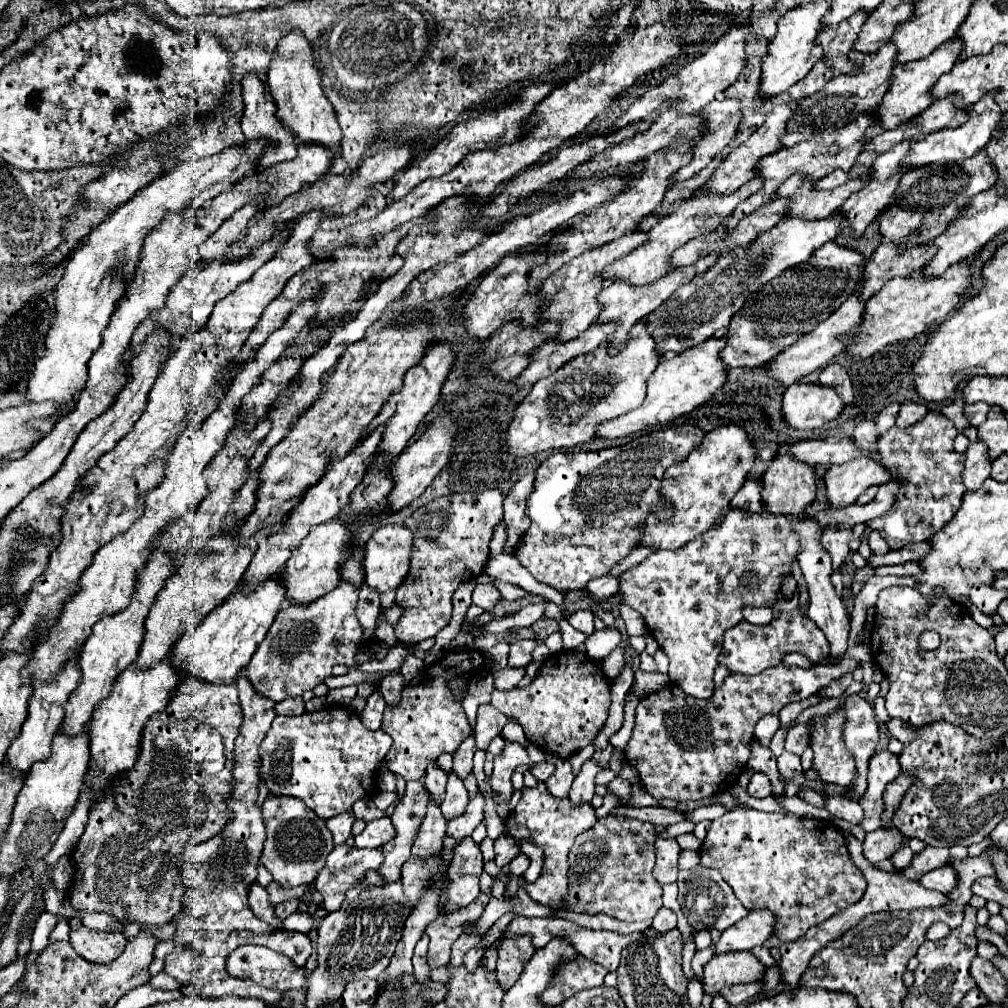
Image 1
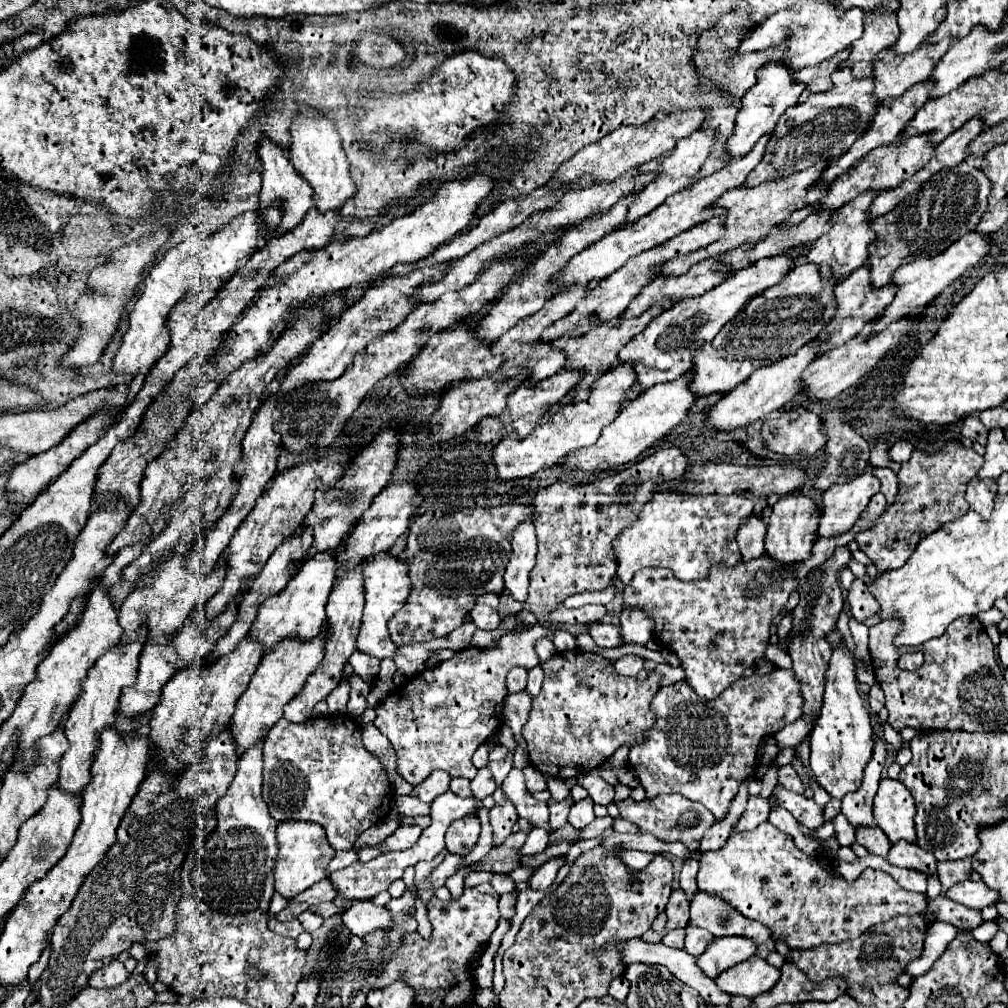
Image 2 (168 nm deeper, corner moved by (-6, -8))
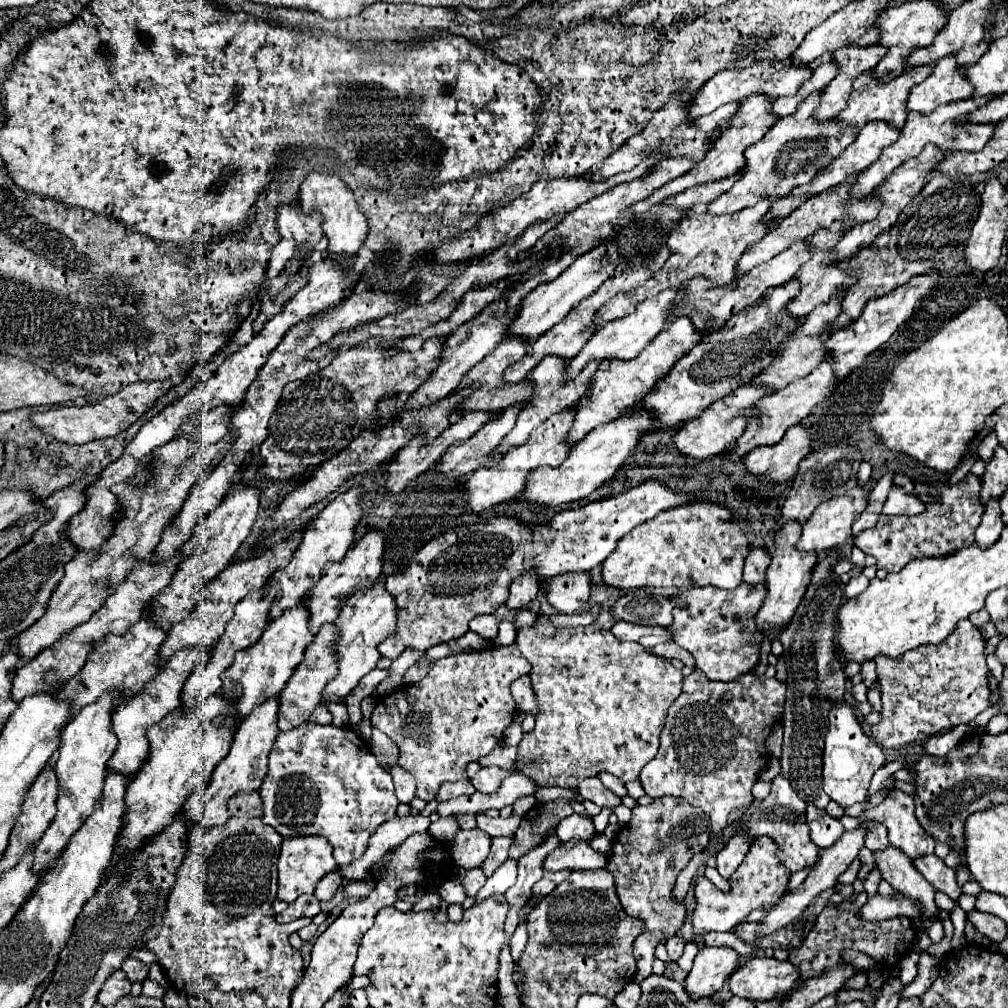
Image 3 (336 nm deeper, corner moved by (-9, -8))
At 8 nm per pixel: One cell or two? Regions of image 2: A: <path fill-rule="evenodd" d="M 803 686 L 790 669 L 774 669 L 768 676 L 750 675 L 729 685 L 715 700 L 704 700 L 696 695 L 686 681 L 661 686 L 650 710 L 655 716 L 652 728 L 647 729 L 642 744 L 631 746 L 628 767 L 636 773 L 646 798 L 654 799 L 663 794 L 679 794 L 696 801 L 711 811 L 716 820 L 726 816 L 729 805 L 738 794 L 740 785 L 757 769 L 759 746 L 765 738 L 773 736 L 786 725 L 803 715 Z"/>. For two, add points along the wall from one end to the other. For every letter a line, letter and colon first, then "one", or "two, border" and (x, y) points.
A: one

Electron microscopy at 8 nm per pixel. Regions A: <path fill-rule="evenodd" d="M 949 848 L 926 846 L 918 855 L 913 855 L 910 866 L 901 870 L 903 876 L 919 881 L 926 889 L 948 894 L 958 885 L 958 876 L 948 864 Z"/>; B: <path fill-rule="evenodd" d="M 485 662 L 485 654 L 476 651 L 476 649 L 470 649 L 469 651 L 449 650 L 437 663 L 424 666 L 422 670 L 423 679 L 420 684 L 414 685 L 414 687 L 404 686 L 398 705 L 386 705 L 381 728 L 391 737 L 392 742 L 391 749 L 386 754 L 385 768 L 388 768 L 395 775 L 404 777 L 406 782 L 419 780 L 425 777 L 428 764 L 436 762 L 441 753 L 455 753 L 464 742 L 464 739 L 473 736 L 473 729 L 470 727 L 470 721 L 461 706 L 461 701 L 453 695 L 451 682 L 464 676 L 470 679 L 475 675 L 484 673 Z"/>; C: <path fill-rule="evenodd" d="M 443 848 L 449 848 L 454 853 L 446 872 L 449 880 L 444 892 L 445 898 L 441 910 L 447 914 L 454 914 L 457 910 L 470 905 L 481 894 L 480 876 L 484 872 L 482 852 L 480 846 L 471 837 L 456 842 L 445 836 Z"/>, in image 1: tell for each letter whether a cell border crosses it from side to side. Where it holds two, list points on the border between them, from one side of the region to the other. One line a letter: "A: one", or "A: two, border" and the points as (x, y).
A: two, border (947, 864), (933, 868), (926, 872), (919, 880)
B: one
C: one

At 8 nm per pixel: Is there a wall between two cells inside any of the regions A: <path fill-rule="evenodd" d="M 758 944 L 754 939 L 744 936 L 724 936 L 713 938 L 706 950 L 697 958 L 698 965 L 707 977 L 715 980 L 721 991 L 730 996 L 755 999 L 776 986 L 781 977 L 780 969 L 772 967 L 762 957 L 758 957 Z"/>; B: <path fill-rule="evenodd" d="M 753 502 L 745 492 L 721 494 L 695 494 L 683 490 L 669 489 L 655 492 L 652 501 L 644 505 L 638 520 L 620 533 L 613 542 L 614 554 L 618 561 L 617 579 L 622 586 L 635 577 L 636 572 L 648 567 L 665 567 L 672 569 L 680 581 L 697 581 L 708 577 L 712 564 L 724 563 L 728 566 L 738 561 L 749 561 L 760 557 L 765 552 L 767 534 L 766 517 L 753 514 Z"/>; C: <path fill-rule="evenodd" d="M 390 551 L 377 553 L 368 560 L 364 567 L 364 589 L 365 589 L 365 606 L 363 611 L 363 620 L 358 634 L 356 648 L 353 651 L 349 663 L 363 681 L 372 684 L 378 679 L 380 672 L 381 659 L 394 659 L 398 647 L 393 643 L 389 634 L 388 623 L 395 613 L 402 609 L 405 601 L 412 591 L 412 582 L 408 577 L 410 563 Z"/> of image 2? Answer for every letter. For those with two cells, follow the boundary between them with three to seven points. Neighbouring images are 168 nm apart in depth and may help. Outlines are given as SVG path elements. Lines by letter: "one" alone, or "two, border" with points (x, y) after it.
A: two, border (755, 955), (753, 954), (724, 970), (715, 980)
B: two, border (752, 514), (747, 516), (736, 529), (735, 541), (741, 559)
C: two, border (355, 649), (358, 648), (380, 660)

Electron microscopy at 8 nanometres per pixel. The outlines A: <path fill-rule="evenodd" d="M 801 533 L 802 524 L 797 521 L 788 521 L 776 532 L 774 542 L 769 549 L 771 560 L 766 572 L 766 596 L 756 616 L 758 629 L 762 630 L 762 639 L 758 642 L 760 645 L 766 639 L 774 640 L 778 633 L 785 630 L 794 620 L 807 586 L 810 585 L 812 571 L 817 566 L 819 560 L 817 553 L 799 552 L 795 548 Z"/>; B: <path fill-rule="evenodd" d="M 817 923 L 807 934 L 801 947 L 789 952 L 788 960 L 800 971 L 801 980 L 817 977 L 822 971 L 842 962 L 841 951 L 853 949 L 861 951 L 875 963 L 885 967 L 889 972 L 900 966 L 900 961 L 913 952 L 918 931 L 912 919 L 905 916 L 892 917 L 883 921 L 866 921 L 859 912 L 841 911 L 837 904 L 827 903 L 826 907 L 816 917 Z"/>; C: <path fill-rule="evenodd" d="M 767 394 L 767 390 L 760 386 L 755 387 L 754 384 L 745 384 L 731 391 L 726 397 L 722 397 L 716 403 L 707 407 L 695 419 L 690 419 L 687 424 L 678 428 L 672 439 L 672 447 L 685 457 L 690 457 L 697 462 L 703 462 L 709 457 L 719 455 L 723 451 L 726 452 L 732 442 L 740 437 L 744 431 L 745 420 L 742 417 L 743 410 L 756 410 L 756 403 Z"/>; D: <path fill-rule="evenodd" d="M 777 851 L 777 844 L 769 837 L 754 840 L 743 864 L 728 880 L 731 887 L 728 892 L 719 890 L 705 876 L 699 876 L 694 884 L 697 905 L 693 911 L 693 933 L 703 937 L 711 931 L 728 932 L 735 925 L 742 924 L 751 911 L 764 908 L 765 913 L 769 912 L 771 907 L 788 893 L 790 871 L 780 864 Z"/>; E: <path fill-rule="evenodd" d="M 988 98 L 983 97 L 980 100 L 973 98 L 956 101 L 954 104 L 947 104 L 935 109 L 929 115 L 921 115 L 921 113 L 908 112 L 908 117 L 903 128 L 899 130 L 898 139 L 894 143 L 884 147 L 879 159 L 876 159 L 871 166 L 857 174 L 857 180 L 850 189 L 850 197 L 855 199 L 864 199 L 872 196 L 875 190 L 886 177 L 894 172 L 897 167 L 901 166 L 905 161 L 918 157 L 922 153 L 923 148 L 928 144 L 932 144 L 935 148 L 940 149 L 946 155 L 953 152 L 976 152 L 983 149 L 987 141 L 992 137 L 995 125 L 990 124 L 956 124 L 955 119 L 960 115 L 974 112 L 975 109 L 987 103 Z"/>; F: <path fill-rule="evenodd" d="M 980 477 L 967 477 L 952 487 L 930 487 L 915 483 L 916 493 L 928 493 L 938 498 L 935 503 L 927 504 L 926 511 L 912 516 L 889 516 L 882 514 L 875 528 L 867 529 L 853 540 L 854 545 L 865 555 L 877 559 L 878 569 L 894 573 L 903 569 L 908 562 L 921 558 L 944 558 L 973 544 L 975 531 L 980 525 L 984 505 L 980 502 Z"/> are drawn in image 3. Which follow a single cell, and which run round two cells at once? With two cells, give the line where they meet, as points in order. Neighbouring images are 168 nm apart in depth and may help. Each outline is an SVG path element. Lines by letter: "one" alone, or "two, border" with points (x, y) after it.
A: one
B: one
C: one
D: one
E: one
F: one

